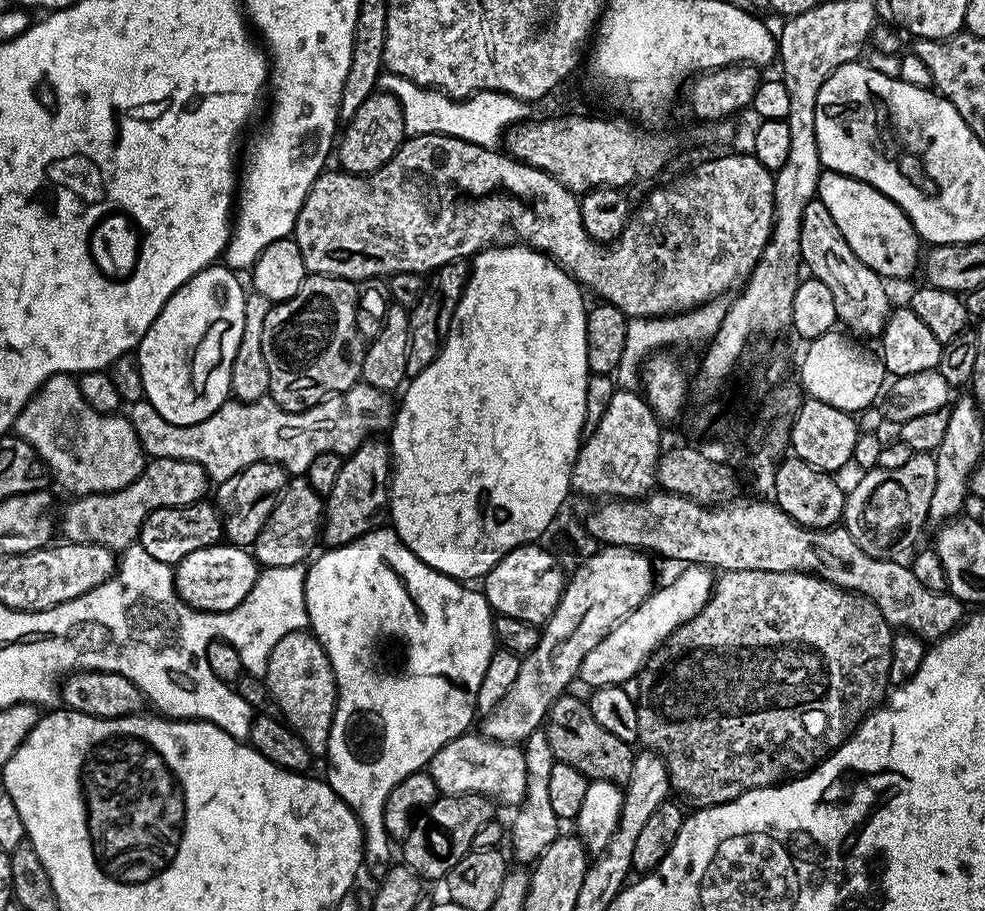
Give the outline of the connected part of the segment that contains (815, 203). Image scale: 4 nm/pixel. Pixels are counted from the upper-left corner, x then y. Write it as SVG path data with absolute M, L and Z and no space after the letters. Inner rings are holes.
M819 198L812 200L802 210L802 230L800 231L800 259L803 267L808 268L818 282L830 286L830 294L834 294L834 310L836 319L849 333L857 337L879 337L883 333L890 315L888 308L888 292L884 289L885 281L870 266L866 266L846 246L846 238L842 238L842 230L834 226L834 218L830 218L830 210Z

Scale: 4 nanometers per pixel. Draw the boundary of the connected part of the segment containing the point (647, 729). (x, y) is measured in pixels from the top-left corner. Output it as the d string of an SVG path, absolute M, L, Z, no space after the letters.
M734 570L733 572L720 572L715 577L712 585L712 593L706 602L706 606L702 606L702 610L698 610L698 614L694 618L690 618L690 622L686 622L682 626L678 626L678 630L674 630L674 634L670 634L664 644L653 652L644 667L640 669L638 683L634 688L636 701L636 709L638 710L638 741L647 751L657 752L664 759L664 765L668 771L668 782L671 791L675 793L681 801L689 800L693 805L693 809L713 808L719 804L730 802L734 798L738 798L744 792L749 792L755 788L771 788L777 784L783 784L801 774L807 774L816 767L817 764L823 762L827 756L831 756L853 732L856 727L861 724L871 712L879 708L882 701L887 697L890 691L890 654L892 653L892 638L894 629L891 624L886 622L886 618L882 618L882 610L878 610L878 606L874 606L874 602L870 602L866 597L860 595L859 592L851 592L845 588L840 588L836 584L832 584L828 580L823 580L818 574L811 572L767 572L766 570Z

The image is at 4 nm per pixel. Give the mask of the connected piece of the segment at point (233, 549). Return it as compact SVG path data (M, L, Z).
M221 542L186 554L174 566L176 593L192 608L200 612L229 612L250 594L258 575L255 556L247 547Z

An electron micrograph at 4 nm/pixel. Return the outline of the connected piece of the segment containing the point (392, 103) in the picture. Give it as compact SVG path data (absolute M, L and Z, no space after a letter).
M374 91L370 94L370 98L366 98L366 102L362 102L362 106L358 106L358 110L354 110L354 118L350 118L343 125L342 135L338 140L338 152L340 148L339 167L343 171L353 172L356 176L367 176L369 172L377 172L382 165L390 162L390 158L400 149L405 139L404 115L402 114L400 100L386 91Z

